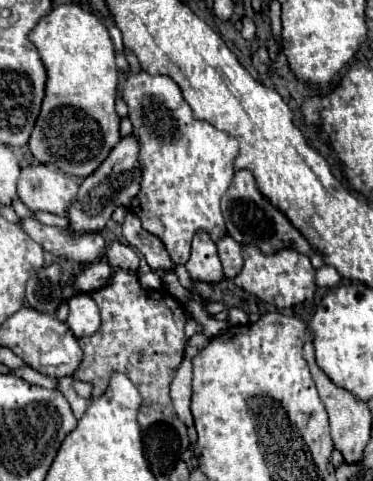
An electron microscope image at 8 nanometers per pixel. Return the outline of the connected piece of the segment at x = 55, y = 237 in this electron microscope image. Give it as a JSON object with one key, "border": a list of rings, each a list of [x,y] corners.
{"border":[[[22,219],[22,229],[38,241],[48,253],[66,257],[76,263],[96,261],[106,249],[106,241],[100,233],[70,233],[60,227],[48,227],[36,219]]]}

